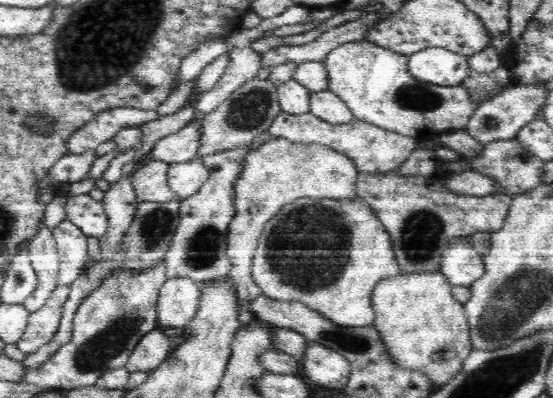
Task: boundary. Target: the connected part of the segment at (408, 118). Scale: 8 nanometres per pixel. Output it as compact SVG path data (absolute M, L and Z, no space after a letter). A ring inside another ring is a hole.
M363 41L346 42L333 48L326 54L324 65L328 89L345 102L355 119L417 142L433 142L447 131L465 129L478 106L495 95L501 95L506 88L501 85L495 92L474 96L462 84L439 86L417 80L410 75L409 55Z

